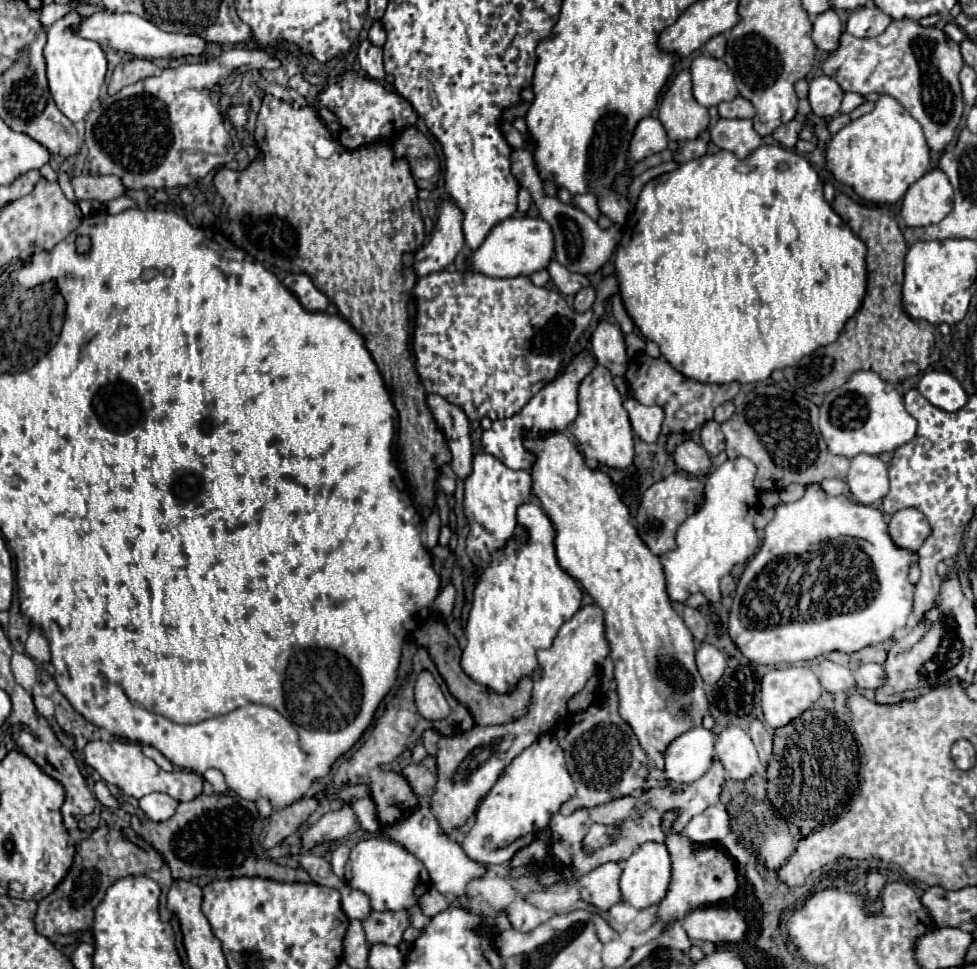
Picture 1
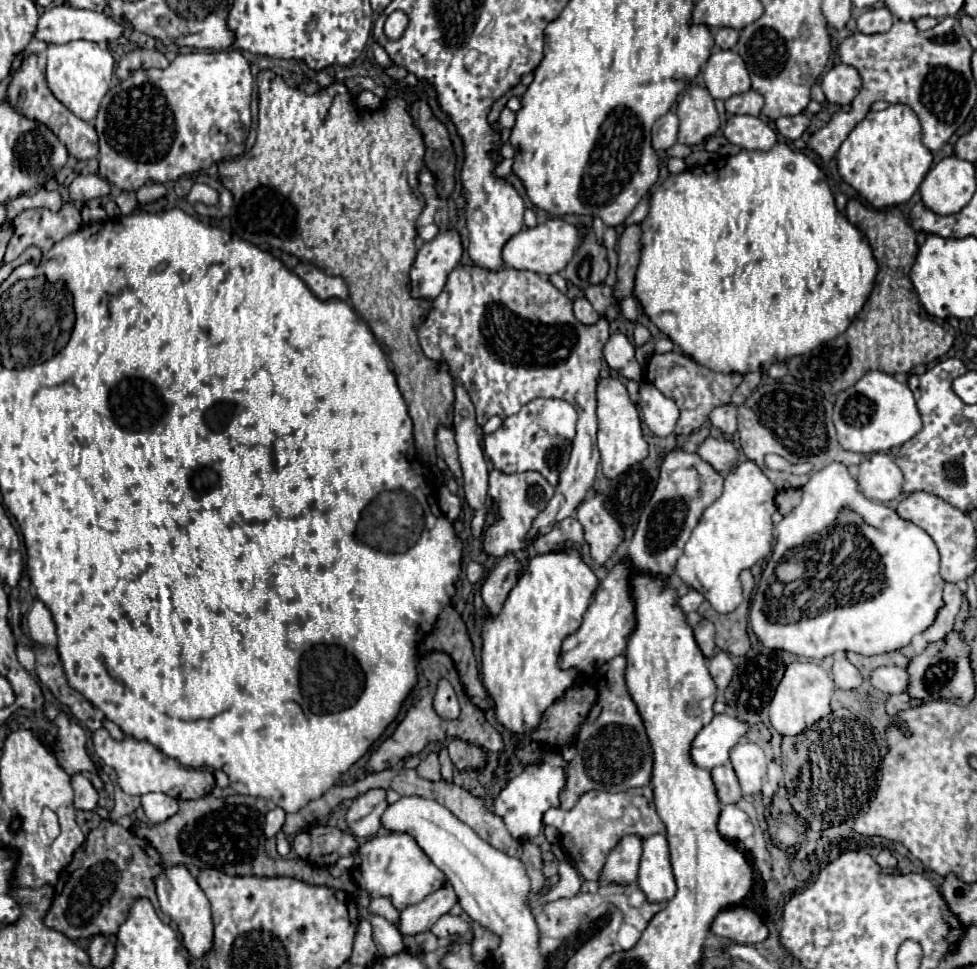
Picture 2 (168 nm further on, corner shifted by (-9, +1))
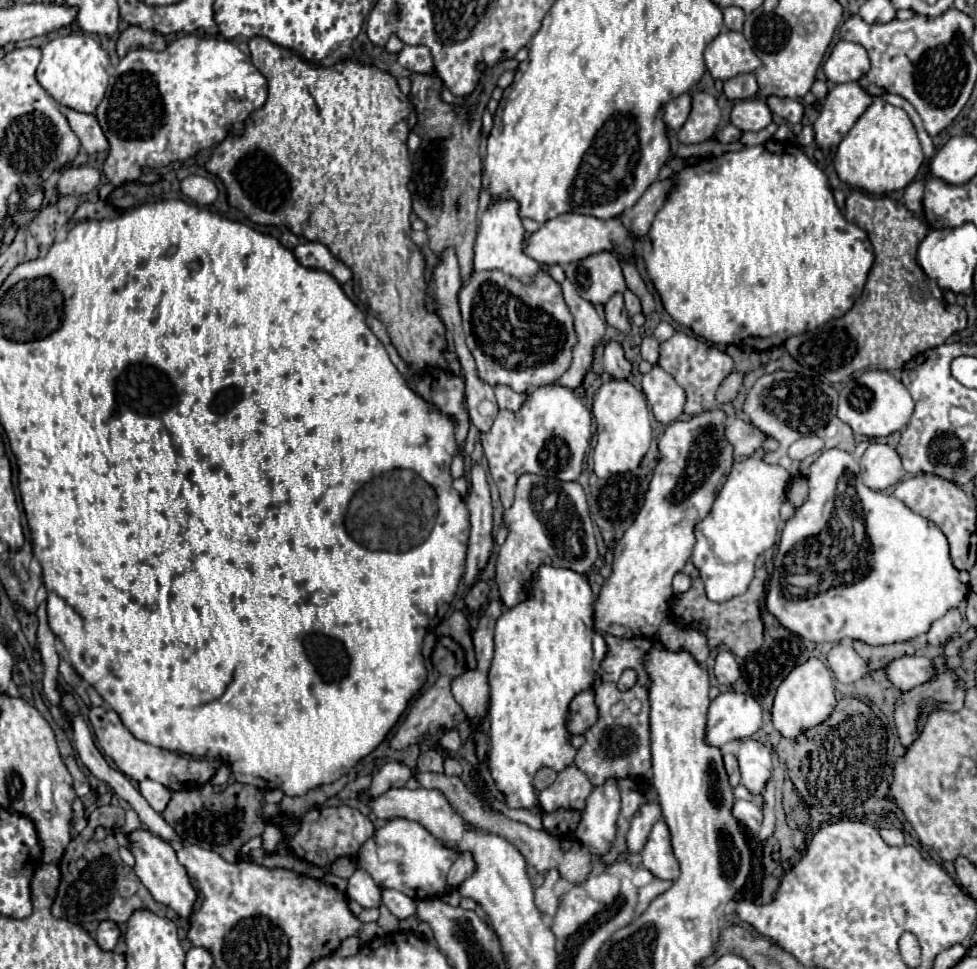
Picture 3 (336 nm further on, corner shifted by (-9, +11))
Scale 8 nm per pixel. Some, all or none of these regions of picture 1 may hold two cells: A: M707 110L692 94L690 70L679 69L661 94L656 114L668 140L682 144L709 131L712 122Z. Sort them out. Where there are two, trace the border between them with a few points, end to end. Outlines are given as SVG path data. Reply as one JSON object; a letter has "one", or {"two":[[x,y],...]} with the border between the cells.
{"A":"one"}

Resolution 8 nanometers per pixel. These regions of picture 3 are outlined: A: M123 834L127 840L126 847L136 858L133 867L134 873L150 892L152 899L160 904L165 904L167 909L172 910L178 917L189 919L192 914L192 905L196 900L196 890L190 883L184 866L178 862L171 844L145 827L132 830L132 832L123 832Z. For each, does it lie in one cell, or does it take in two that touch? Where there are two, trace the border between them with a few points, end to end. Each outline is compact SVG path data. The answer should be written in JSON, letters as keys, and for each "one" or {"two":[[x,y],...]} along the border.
{"A":"one"}

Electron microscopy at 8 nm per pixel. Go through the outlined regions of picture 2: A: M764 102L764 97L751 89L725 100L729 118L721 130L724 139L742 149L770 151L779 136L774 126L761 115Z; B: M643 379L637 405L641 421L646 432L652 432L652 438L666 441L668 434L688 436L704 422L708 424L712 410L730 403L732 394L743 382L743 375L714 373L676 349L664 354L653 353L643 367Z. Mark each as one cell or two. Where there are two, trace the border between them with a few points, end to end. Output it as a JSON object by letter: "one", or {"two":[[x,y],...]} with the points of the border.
{"A":{"two":[[729,116],[731,114],[761,116]]},"B":{"two":[[644,380],[650,382],[678,406],[678,417],[673,429],[674,435]]}}

